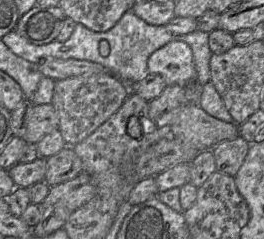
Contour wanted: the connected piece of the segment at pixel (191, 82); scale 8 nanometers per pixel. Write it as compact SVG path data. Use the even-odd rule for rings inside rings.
M172 40L153 52L147 63L150 74L161 75L167 85L180 85L190 104L200 105L203 85L198 80L193 53L182 41Z

